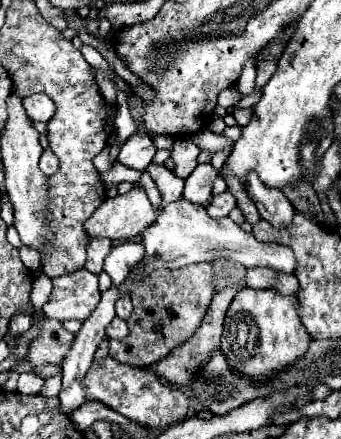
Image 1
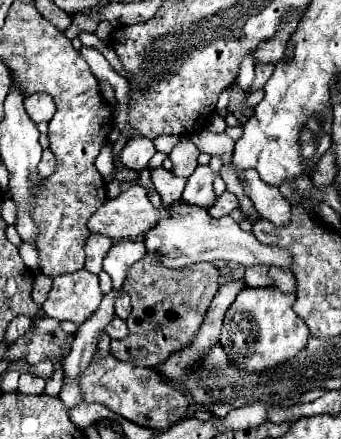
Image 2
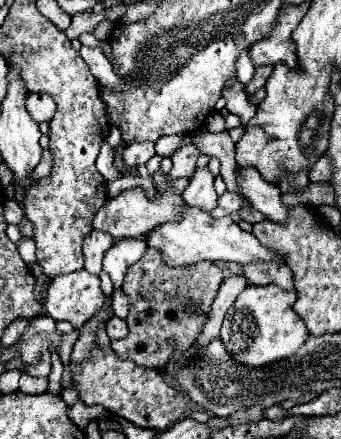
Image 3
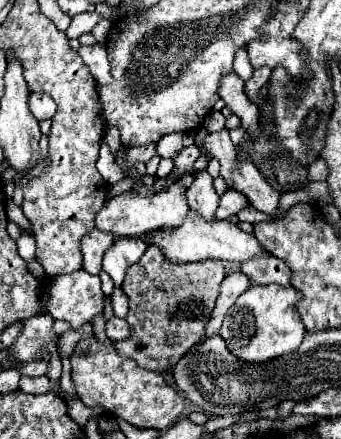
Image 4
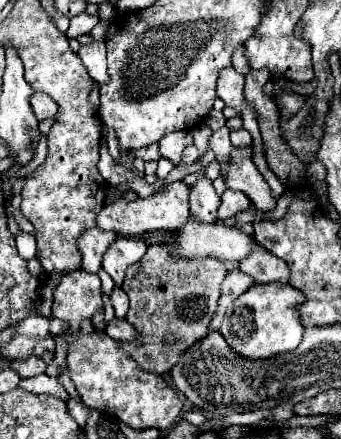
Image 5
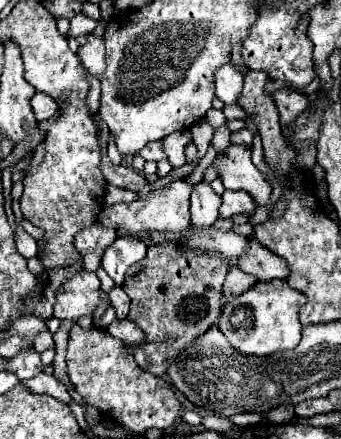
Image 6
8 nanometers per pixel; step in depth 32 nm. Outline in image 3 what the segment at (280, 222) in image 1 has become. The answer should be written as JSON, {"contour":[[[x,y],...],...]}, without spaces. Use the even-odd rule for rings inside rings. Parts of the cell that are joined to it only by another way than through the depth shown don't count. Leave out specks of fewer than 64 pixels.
{"contour":[[[240,166],[236,170],[236,180],[242,196],[250,200],[252,208],[268,216],[268,220],[272,222],[284,222],[288,216],[288,208],[282,206],[278,186],[266,182],[254,166]]]}

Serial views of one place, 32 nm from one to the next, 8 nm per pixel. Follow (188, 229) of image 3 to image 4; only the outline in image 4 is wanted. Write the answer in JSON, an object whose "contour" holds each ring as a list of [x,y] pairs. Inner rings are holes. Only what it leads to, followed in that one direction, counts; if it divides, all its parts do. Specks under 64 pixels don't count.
{"contour":[[[192,210],[180,228],[164,228],[160,232],[154,232],[154,244],[160,246],[162,250],[166,250],[166,258],[172,262],[196,262],[196,260],[204,260],[204,258],[244,262],[244,260],[264,252],[264,248],[258,244],[258,240],[252,234],[242,232],[230,220],[208,222],[202,216],[196,216],[196,212],[192,212]]]}

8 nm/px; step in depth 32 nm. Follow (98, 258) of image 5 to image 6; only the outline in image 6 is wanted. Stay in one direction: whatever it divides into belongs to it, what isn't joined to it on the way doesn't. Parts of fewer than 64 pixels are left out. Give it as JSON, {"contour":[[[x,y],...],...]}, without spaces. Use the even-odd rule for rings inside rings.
{"contour":[[[94,222],[92,226],[80,230],[74,236],[74,246],[80,254],[84,254],[84,264],[88,272],[96,272],[106,246],[110,246],[116,238],[118,238],[116,230],[104,228],[100,222]]]}

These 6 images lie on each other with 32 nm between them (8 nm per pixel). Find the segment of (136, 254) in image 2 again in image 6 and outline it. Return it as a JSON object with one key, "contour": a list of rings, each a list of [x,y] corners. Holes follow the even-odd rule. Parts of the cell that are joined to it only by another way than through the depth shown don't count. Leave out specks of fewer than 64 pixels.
{"contour":[[[120,236],[110,244],[102,256],[102,268],[108,272],[108,276],[120,286],[124,282],[126,270],[144,260],[146,256],[146,244],[132,236]]]}

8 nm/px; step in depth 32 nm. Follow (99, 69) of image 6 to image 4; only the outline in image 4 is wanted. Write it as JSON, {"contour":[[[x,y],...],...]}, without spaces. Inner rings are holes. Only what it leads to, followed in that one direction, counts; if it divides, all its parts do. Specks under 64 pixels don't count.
{"contour":[[[104,44],[80,46],[78,54],[82,56],[84,64],[90,68],[92,78],[94,78],[100,86],[112,82],[112,76],[110,76],[110,64],[108,64],[108,58],[106,58],[106,48],[104,48]]]}

